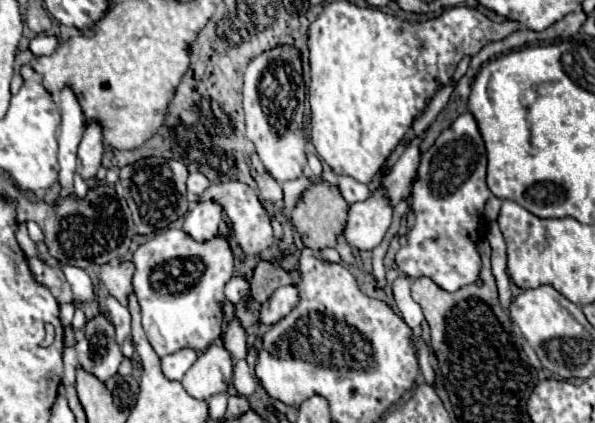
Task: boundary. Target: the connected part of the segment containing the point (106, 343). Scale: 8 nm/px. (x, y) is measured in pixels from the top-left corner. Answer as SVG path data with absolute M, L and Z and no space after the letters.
M104 313L94 315L84 325L84 339L88 349L80 353L76 359L72 359L74 355L66 355L64 359L64 377L62 377L64 385L72 385L78 365L82 365L98 379L106 381L118 371L118 365L124 359L120 345L116 343L114 325Z

